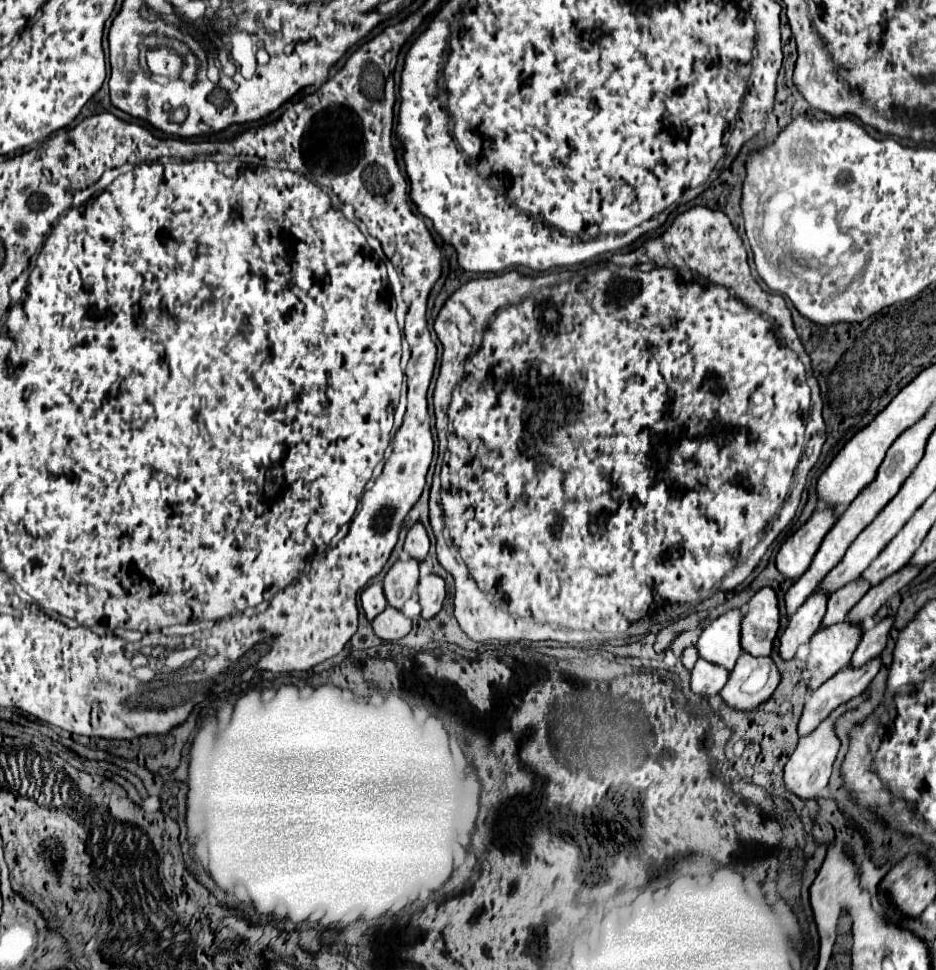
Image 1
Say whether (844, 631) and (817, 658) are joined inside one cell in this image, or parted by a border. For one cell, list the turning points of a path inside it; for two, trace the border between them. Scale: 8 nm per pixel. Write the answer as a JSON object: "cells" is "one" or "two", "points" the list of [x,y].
{"cells":"one","points":[[834,642]]}

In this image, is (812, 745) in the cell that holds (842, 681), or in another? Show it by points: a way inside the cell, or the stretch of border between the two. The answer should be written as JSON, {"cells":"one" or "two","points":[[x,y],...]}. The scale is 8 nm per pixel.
{"cells":"two","points":[[799,738],[808,736],[814,729],[817,729],[841,704],[847,703],[863,694]]}

